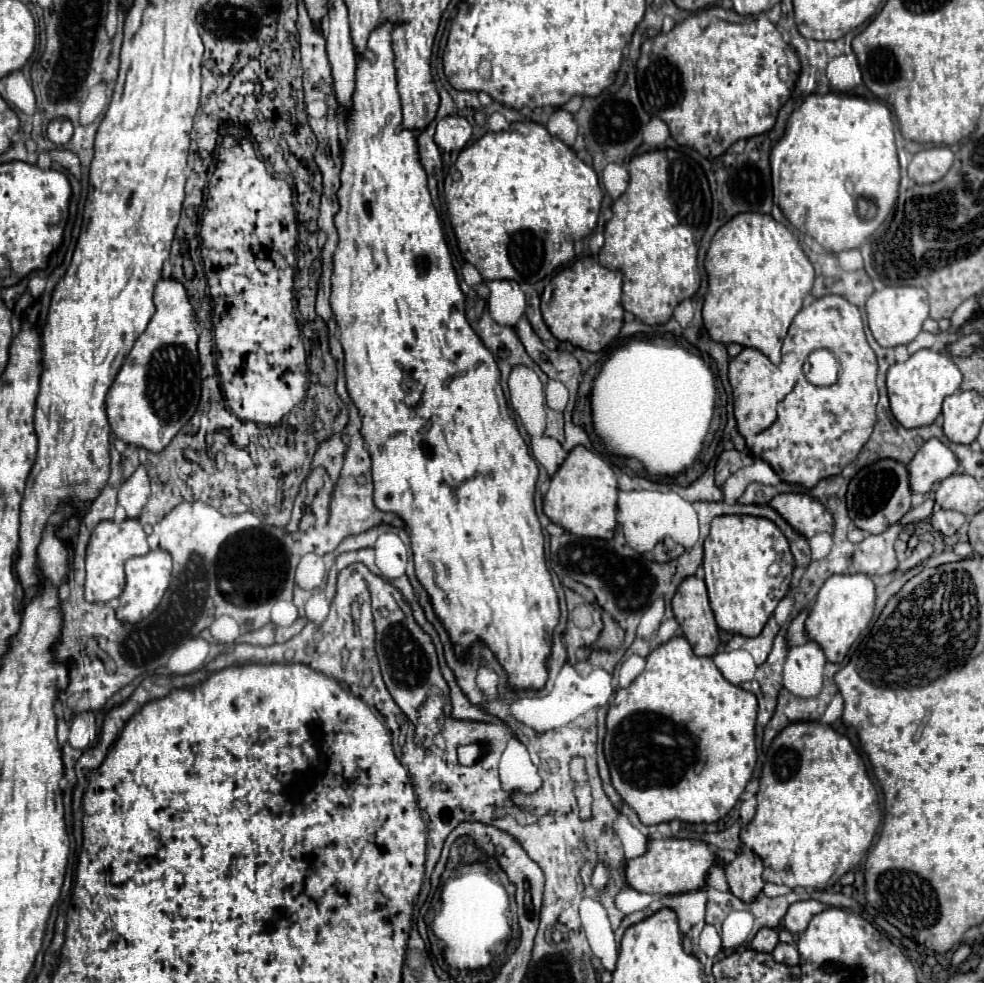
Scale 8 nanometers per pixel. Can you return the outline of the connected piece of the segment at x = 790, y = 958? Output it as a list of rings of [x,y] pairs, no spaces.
[[[778,943],[772,951],[772,957],[784,965],[796,965],[798,963],[798,949],[792,943]]]

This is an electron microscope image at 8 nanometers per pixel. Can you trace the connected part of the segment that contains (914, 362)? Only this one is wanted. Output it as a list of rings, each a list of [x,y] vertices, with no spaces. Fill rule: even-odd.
[[[920,349],[908,361],[892,365],[888,369],[886,385],[888,385],[890,407],[896,421],[906,425],[908,429],[934,423],[940,415],[944,397],[958,391],[960,381],[962,381],[962,373],[954,365],[954,361],[948,355],[936,353],[932,349]]]

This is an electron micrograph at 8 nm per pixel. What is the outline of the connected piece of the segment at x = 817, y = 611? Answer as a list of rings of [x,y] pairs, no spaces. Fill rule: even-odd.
[[[834,575],[824,581],[806,619],[806,635],[818,641],[830,663],[842,663],[852,643],[866,630],[874,615],[874,583],[868,575]]]

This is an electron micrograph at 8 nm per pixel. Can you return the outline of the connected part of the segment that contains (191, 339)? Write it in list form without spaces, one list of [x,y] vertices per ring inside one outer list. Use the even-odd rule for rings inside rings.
[[[172,279],[158,281],[154,305],[156,311],[146,331],[136,339],[108,391],[106,411],[110,427],[118,439],[126,445],[158,453],[196,413],[202,379],[196,351],[198,331],[194,331],[196,313],[182,283]]]

